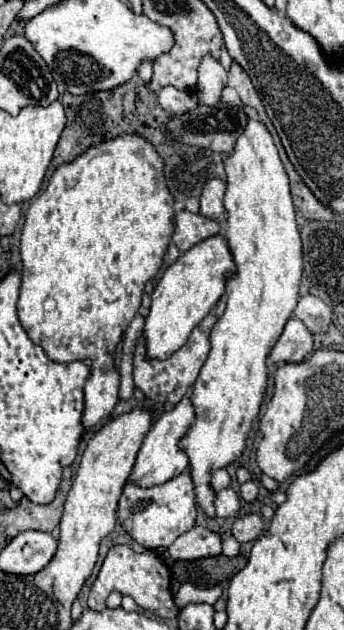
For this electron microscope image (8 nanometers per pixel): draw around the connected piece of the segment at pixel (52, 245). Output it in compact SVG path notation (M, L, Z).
M117 136L113 140L101 142L97 146L91 146L83 156L79 156L77 160L73 160L71 164L63 164L55 170L55 174L49 180L47 190L43 190L43 194L31 202L27 216L25 216L25 224L23 224L23 234L21 234L21 294L19 294L19 302L17 302L17 316L19 322L23 326L23 330L29 334L29 338L39 344L45 354L53 360L53 362L91 362L91 374L87 378L85 384L85 408L83 408L83 418L81 424L85 428L85 432L91 432L95 428L99 428L99 424L107 422L115 404L119 402L119 380L120 375L115 368L114 353L116 346L119 346L129 322L133 320L133 316L137 314L139 306L141 306L141 296L143 296L143 288L145 282L149 282L151 278L155 278L155 274L159 272L161 264L163 264L163 256L167 252L167 246L171 242L171 234L173 234L173 196L167 190L165 184L165 176L163 176L163 160L159 158L159 154L153 150L153 146L141 138L141 136Z

